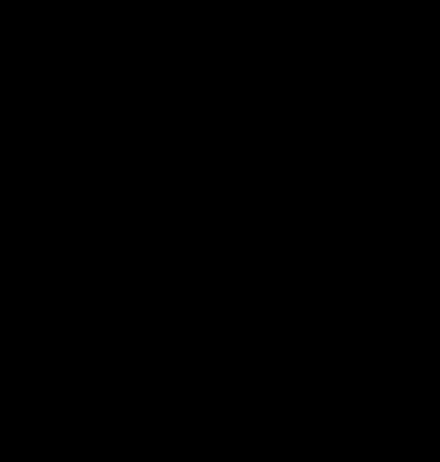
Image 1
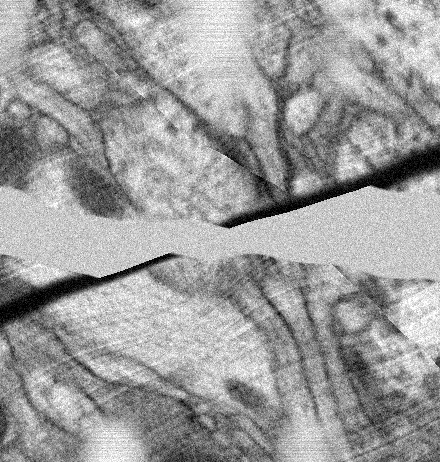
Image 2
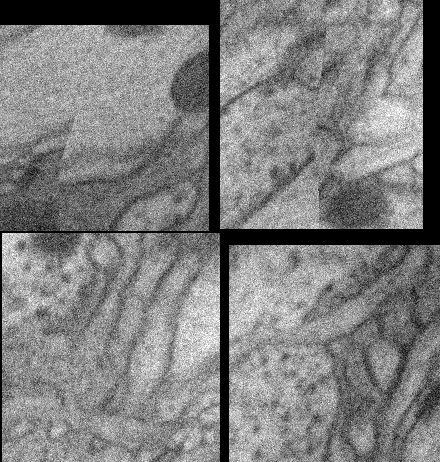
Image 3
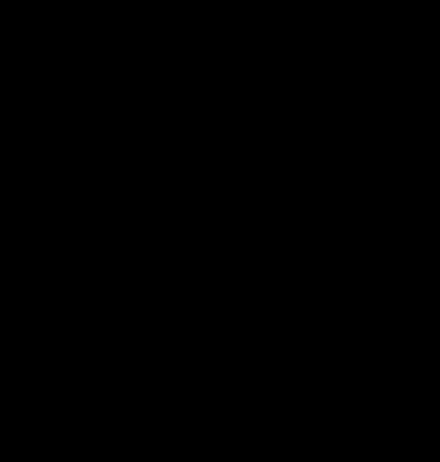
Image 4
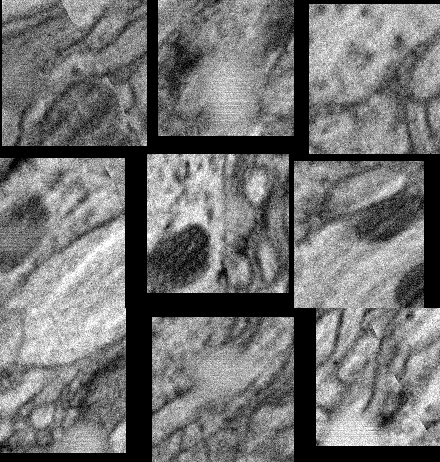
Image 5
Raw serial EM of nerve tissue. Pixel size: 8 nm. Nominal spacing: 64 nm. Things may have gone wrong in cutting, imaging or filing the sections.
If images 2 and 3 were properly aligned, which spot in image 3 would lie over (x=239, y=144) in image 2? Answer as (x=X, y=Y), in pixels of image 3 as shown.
(x=429, y=389)

